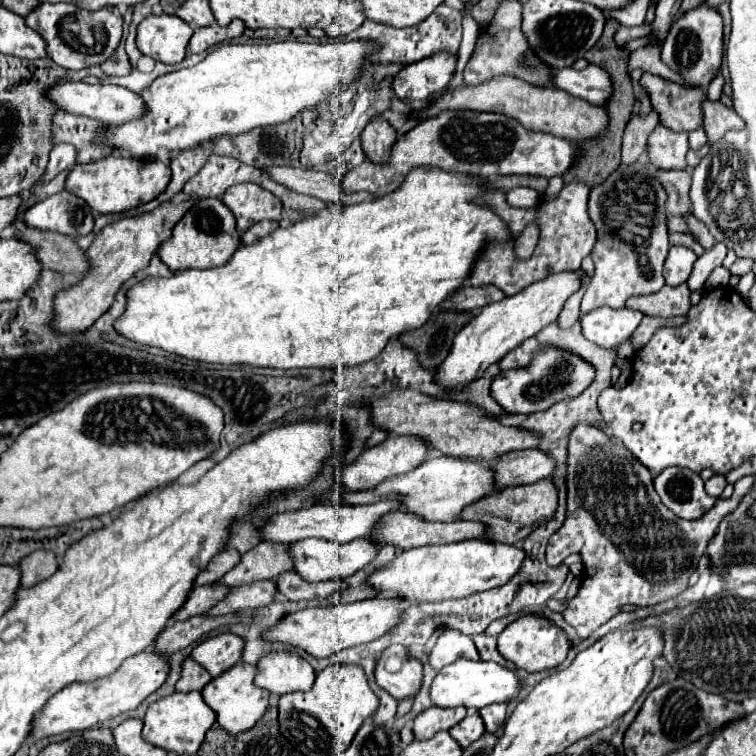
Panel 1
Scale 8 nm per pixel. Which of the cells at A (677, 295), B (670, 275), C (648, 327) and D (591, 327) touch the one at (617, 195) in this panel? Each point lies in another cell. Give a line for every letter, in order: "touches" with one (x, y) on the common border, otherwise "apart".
A: touches (644, 294)
B: touches (663, 265)
C: apart
D: touches (604, 306)

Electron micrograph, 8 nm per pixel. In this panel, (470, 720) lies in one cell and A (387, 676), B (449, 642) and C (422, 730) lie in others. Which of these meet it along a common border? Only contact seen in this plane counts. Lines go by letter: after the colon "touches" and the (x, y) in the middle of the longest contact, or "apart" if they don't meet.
A: apart
B: apart
C: touches (459, 721)

